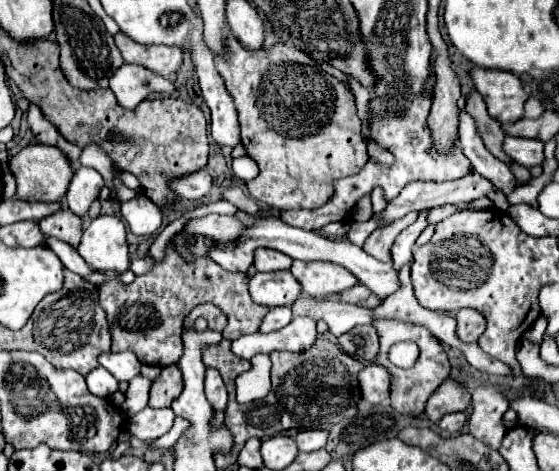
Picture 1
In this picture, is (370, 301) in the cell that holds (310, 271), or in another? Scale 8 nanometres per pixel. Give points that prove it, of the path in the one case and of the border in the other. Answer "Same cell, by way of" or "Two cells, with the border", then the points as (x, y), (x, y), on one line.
Two cells, with the border (339, 295), (339, 293), (345, 292), (346, 290), (353, 288), (354, 286), (356, 286), (356, 284), (359, 283)

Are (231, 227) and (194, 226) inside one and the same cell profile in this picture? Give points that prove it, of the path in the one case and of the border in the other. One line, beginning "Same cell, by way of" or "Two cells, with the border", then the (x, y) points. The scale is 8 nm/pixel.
Same cell, by way of (213, 228)

